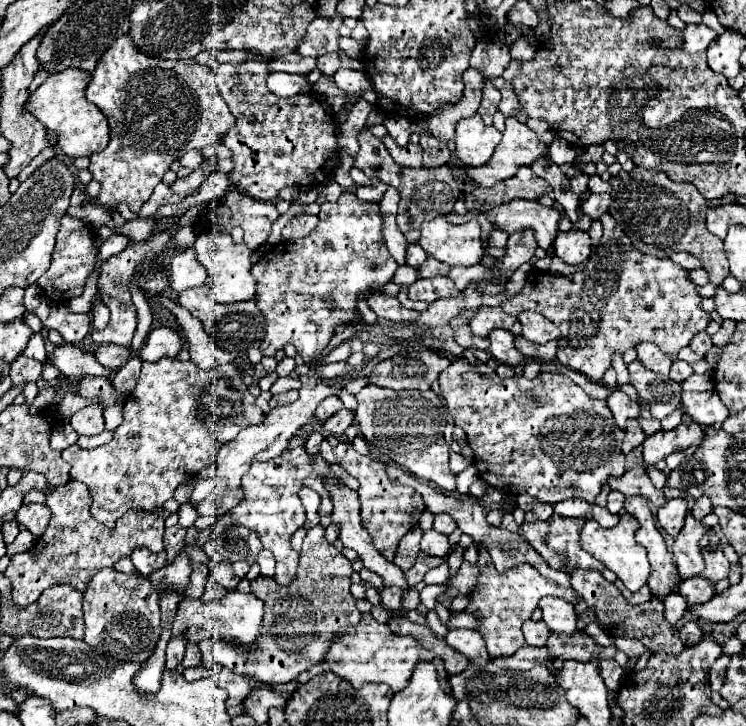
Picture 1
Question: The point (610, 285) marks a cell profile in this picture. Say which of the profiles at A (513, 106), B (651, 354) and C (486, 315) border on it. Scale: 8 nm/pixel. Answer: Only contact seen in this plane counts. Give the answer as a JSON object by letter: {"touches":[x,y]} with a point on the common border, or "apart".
{"A":"apart","B":{"touches":[656,346]},"C":{"touches":[507,312]}}

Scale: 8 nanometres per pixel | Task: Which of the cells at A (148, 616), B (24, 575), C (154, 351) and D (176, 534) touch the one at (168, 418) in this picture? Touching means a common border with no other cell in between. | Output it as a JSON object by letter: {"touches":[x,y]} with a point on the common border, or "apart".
{"A":"apart","B":{"touches":[91,504]},"C":{"touches":[159,358]},"D":"apart"}

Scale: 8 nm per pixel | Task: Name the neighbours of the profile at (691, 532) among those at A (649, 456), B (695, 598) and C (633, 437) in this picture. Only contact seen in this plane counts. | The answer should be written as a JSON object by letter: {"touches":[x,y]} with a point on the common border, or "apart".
{"A":"apart","B":{"touches":[691,576]},"C":"apart"}

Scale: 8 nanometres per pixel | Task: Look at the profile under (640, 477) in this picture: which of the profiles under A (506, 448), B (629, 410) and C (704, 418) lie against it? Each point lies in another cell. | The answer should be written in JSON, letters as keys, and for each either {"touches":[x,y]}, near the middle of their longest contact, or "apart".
{"A":{"touches":[616,477]},"B":"apart","C":"apart"}

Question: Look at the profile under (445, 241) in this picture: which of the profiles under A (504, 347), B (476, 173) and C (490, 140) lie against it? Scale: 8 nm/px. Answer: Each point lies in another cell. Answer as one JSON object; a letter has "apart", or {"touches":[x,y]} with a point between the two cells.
{"A":"apart","B":"apart","C":"apart"}

